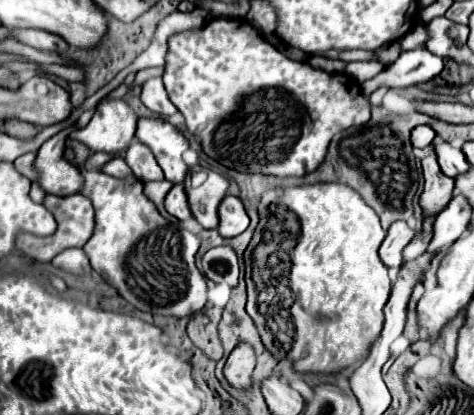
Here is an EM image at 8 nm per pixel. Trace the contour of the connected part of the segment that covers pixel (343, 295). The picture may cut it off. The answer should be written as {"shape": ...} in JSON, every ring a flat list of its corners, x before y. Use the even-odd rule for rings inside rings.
{"shape":[[340,182,268,188,260,196,258,212,260,222,254,236,260,248,268,248,268,236,272,236,272,240,288,240,288,244,292,244,292,248,288,248,288,260,292,260,288,280,292,280,292,292,296,292,296,300,292,300,292,304,280,304,280,300,268,300,268,296,256,288,256,280,246,276,246,312,256,322,266,348,276,358,290,358,298,372,338,372,360,362,370,342,382,332,382,308,392,294,388,268,378,258,378,248,386,236,378,214,360,198,356,190],[310,312,320,312,322,316,316,318]]}

